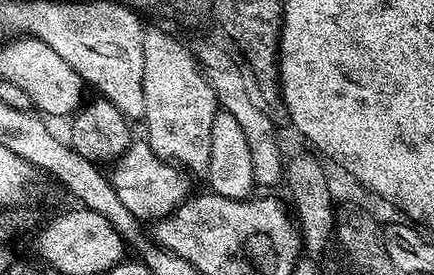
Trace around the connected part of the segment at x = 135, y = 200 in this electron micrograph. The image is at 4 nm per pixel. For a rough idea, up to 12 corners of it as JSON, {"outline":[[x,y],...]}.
{"outline":[[145,142],[113,161],[111,186],[143,222],[170,215],[191,177]]}

